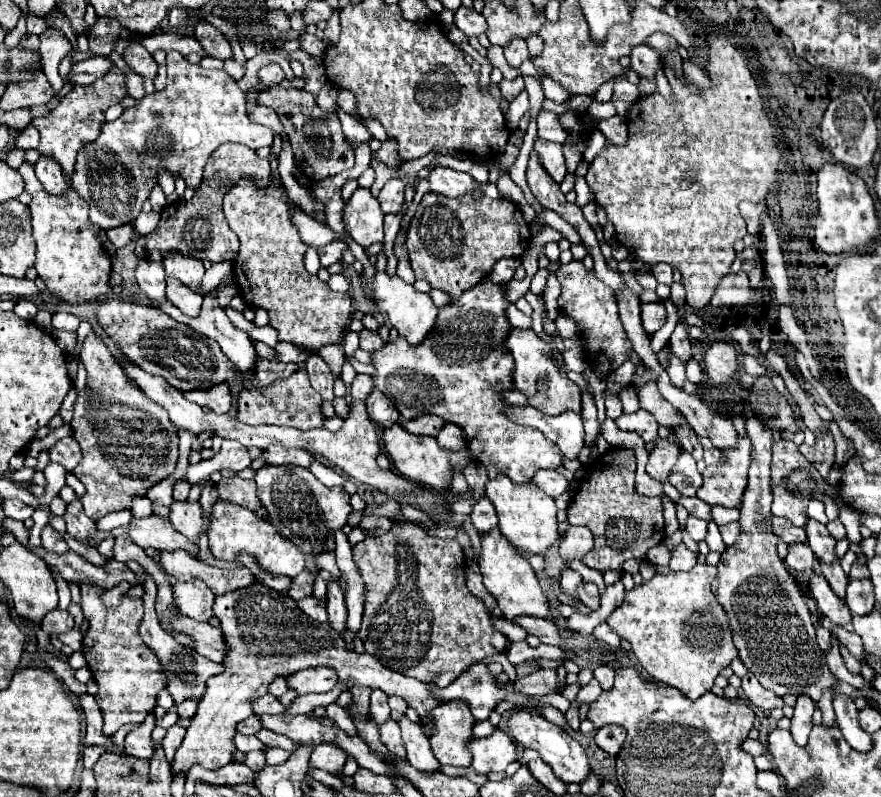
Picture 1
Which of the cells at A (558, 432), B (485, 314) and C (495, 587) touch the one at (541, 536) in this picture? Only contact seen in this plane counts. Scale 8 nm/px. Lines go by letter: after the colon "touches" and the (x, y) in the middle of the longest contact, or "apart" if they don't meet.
A: apart
B: touches (510, 478)
C: touches (504, 535)

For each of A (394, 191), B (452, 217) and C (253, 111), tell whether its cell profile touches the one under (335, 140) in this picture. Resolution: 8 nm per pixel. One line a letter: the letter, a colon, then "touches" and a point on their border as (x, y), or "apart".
A: apart
B: apart
C: touches (273, 109)

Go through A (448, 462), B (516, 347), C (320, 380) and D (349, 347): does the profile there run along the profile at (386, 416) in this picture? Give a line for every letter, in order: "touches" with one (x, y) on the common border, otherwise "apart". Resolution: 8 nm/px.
A: touches (390, 426)
B: apart
C: apart
D: apart

